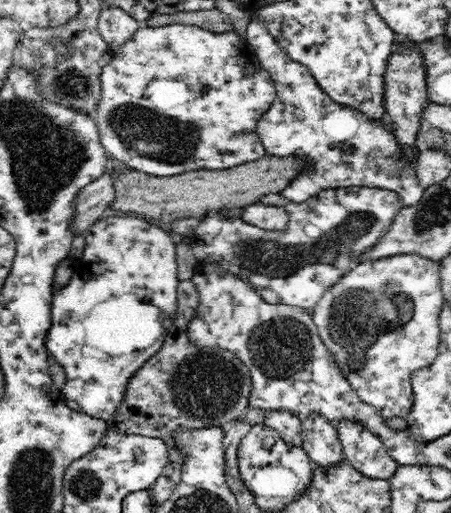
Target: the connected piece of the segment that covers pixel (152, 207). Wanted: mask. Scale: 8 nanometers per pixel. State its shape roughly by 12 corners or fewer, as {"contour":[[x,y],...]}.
{"contour":[[266,154],[170,178],[111,176],[109,207],[171,224],[280,194],[314,167]]}

